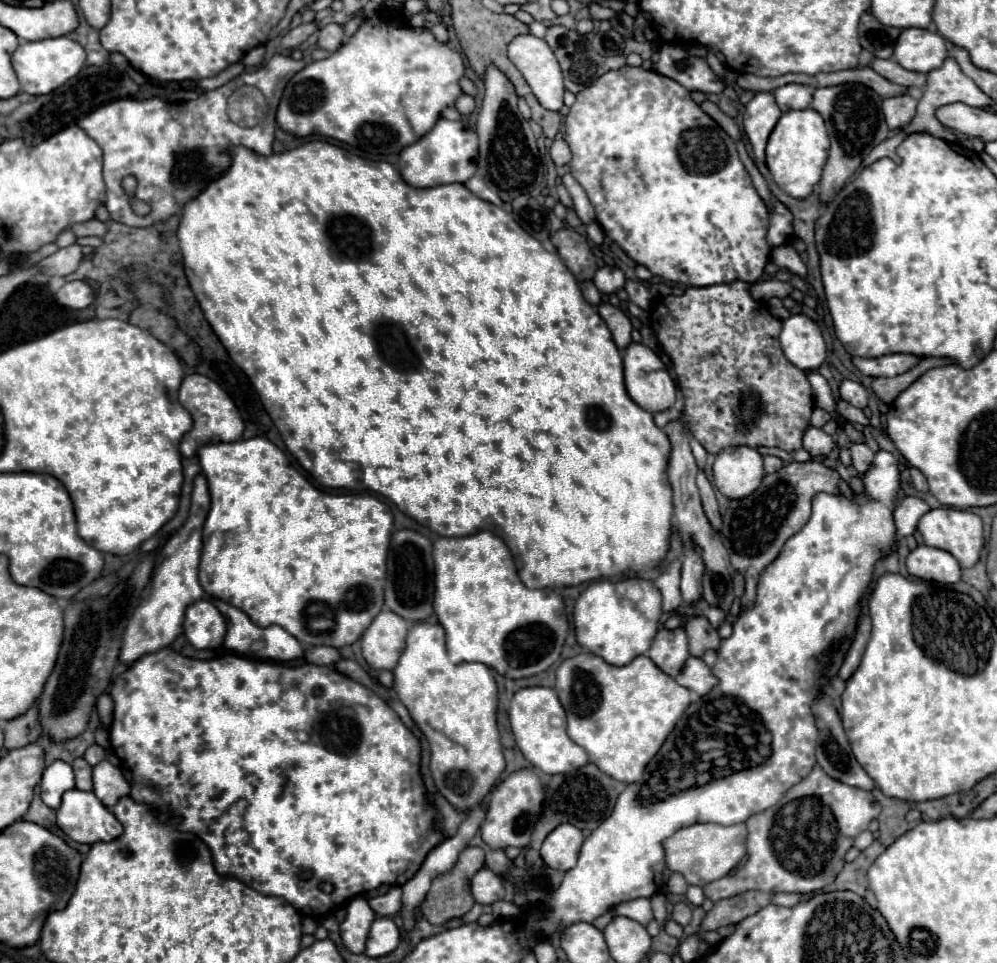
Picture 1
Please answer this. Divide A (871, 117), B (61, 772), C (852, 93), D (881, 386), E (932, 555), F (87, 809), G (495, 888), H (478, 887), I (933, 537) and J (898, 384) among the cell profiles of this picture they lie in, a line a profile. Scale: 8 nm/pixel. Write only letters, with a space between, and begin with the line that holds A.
A C
B
D J
E
F
G H
I

